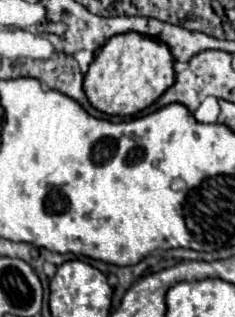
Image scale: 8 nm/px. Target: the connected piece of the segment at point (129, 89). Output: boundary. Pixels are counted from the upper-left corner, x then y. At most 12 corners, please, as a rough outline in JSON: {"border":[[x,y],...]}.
{"border":[[110,37],[84,75],[94,109],[128,117],[174,85],[168,45]]}

